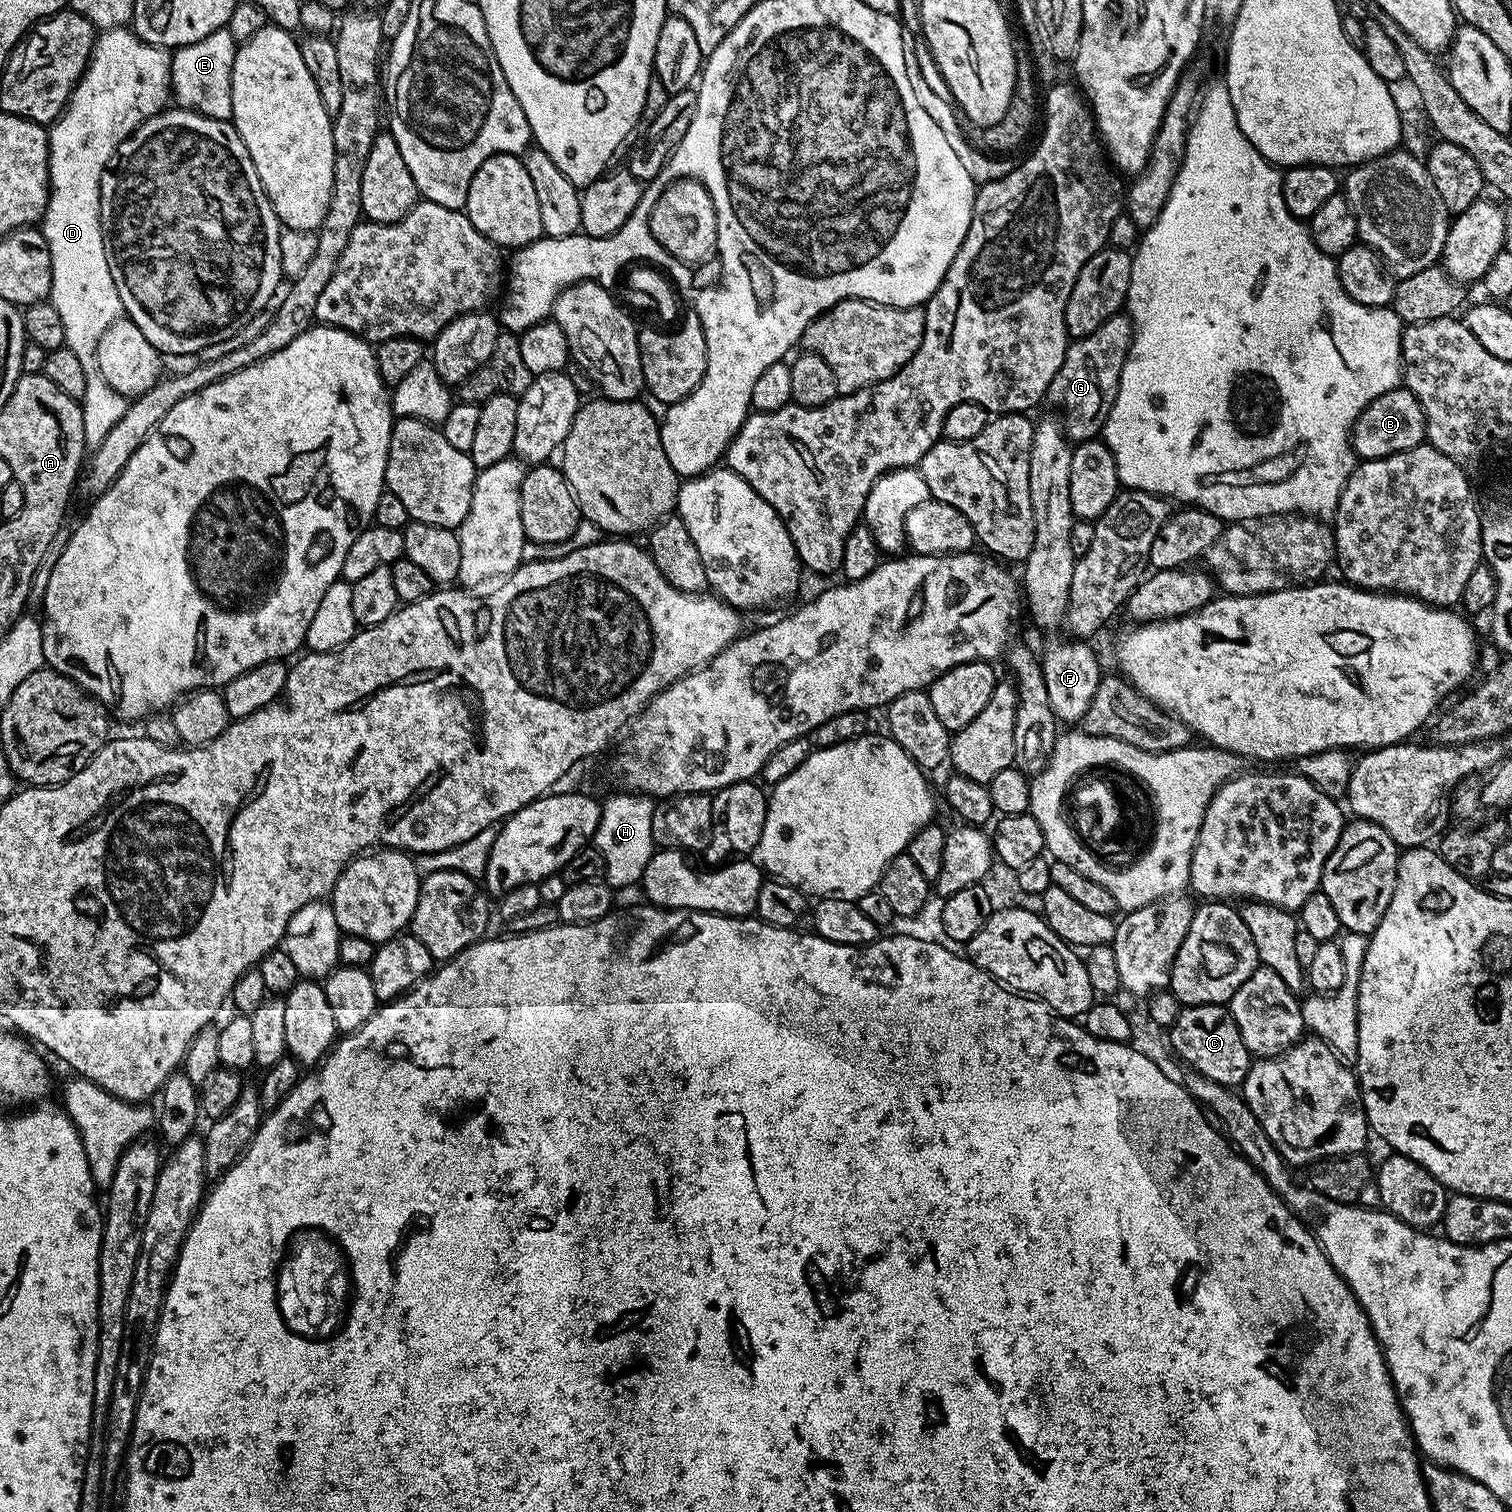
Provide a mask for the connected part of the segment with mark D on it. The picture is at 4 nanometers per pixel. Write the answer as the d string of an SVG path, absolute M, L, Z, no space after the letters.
M109 28L101 31L96 37L96 45L92 47L92 57L88 60L88 68L84 77L76 84L68 107L48 132L48 205L44 211L42 231L50 246L50 262L52 263L52 294L50 302L58 310L62 318L62 326L66 326L64 343L67 348L78 354L78 362L82 362L82 370L86 370L86 394L82 401L84 410L84 442L85 445L101 444L114 430L114 426L126 414L129 401L109 386L96 371L96 347L102 334L111 324L121 319L124 307L118 298L118 286L114 286L114 278L110 278L110 266L106 258L104 235L100 225L100 179L112 161L112 155L118 150L120 143L130 136L138 125L165 111L172 94L172 52L148 44L135 32L128 28Z

